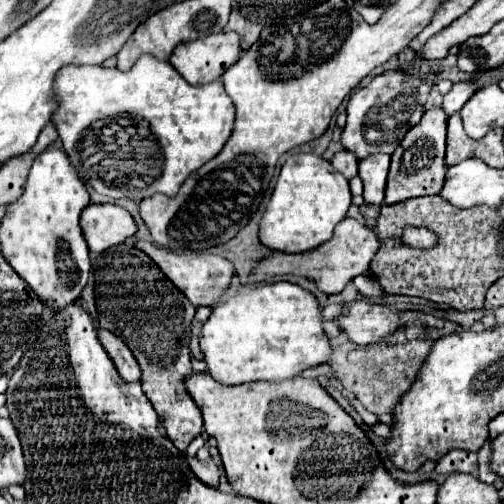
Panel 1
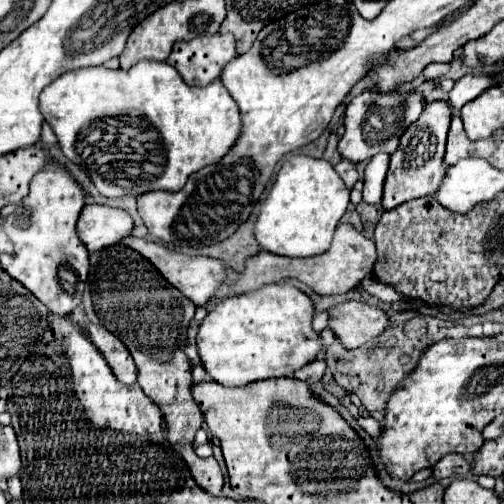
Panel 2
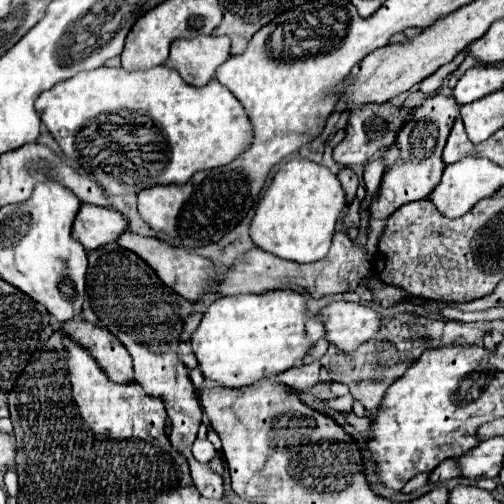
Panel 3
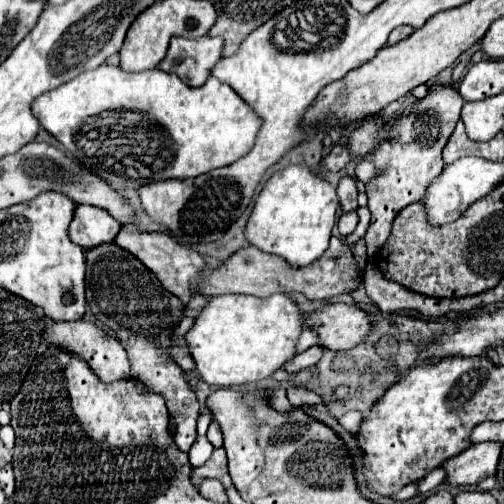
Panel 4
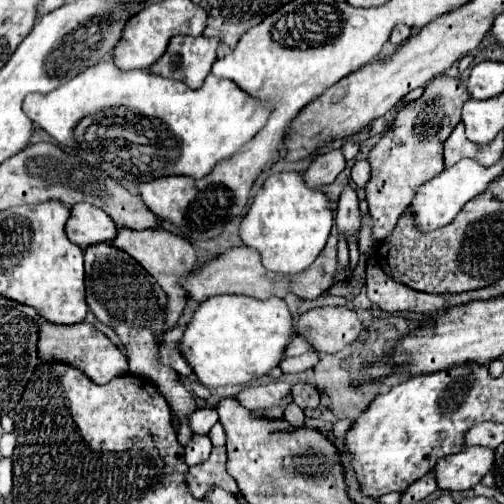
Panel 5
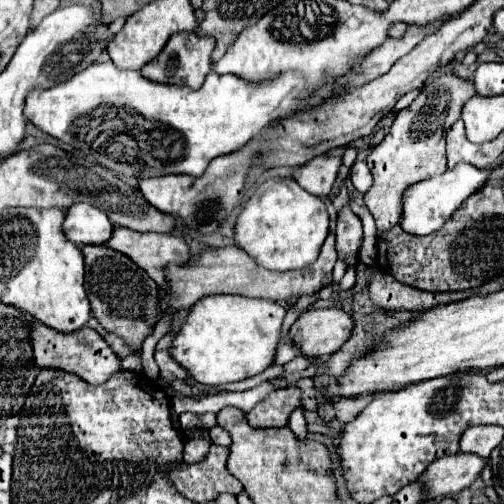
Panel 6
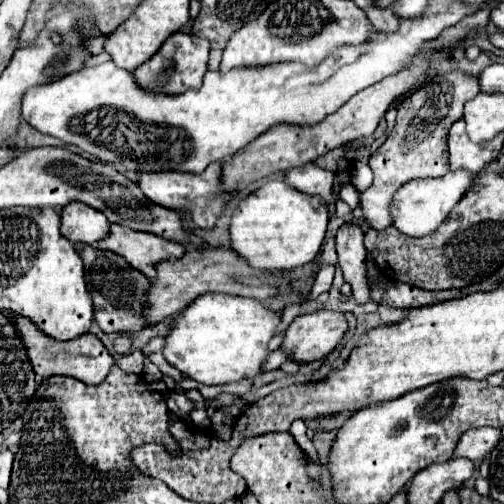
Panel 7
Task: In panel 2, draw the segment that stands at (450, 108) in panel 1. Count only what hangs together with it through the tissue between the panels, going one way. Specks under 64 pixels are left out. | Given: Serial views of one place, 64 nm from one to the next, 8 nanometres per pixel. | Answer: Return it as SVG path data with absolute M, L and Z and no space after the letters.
M466 74L466 76L462 76L454 84L454 88L450 90L450 94L448 94L450 106L458 110L464 104L468 104L470 100L478 98L484 90L488 90L488 88L492 88L496 84L494 78L496 76L492 76L492 74Z

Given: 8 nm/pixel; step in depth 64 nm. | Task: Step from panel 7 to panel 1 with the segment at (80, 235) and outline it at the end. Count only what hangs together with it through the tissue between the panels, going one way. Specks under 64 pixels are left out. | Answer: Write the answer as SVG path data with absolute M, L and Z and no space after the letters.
M90 204L82 210L80 228L90 252L104 252L136 234L136 222L128 210L116 204Z

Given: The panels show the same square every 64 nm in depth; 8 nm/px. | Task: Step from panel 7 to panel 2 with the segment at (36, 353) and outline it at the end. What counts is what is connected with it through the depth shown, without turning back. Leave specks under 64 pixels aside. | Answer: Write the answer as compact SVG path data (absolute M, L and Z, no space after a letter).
M86 324L84 332L86 332L88 340L100 350L100 354L104 356L112 374L116 376L116 380L122 384L134 384L136 366L134 366L134 360L132 360L128 348L124 348L124 344L112 332L108 332L104 326Z

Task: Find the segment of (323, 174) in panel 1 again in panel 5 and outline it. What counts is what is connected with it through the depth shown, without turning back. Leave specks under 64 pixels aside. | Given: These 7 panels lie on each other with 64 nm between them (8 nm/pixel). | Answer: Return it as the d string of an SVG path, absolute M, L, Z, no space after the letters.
M298 172L272 174L264 180L262 188L256 192L246 216L240 224L240 240L254 248L262 264L280 274L296 274L306 270L322 252L334 214L330 210L330 200L324 192L308 188Z

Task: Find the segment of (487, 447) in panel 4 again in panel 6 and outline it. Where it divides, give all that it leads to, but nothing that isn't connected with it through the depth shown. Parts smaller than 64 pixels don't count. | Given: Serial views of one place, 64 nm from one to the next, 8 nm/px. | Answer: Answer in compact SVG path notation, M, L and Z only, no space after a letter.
M462 452L432 462L418 478L420 484L424 486L422 502L440 496L454 496L460 490L468 488L480 476L484 464L486 464L484 458Z

